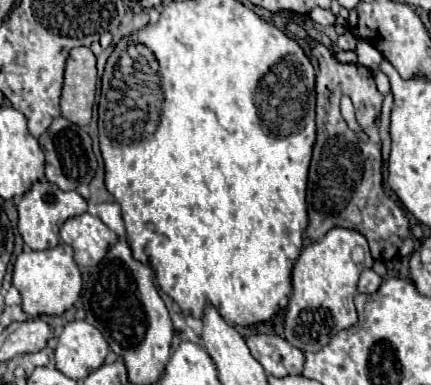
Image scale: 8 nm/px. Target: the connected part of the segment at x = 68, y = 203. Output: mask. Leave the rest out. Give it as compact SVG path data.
M40 180L22 196L22 202L18 204L18 230L24 238L24 242L32 250L56 248L60 226L68 218L84 214L84 212L86 212L86 200L78 192L64 192L56 184L52 184L48 180Z

